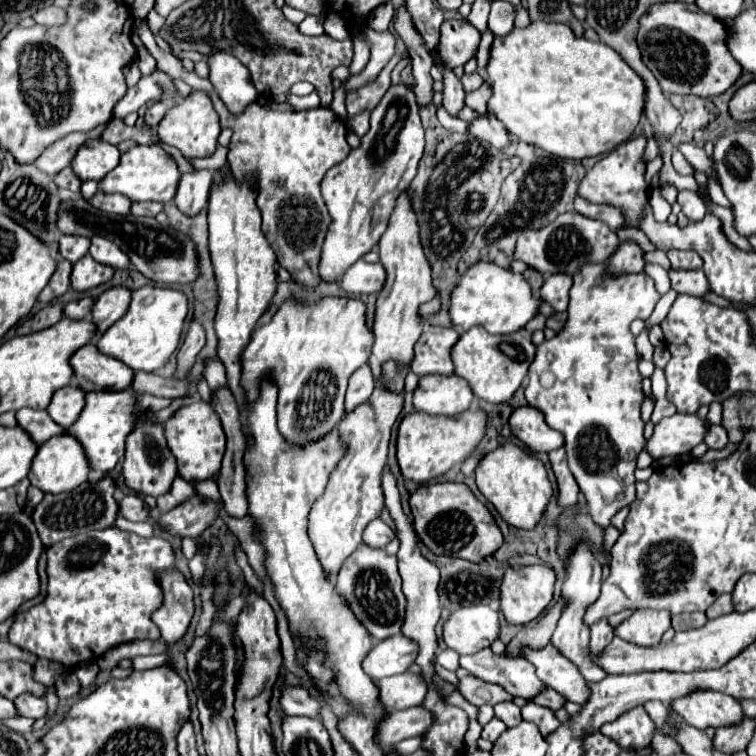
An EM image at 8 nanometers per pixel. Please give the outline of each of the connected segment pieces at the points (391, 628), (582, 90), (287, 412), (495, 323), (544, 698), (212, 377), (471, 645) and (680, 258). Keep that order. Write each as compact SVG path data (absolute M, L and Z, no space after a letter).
M360 544L342 564L336 580L338 594L344 596L354 616L362 622L374 640L384 640L392 634L400 634L404 622L404 594L400 590L400 574L396 570L396 556L388 556L382 548L370 548Z
M540 20L530 22L526 28L514 28L506 36L496 36L486 72L484 82L492 88L488 112L506 126L508 134L560 158L582 160L610 152L632 136L644 106L644 86L640 76L632 74L620 54L602 42L576 38L564 24L546 24Z
M322 298L318 304L296 304L294 300L284 302L268 324L256 328L248 346L244 348L242 378L246 408L260 396L260 384L270 380L278 386L278 430L292 446L308 446L326 434L330 434L344 416L344 394L348 378L362 364L368 362L372 348L372 332L366 328L364 304L352 298Z
M494 262L472 264L450 292L450 322L458 332L466 332L472 326L484 326L490 334L512 334L526 326L526 322L538 314L540 300L532 296L522 274L514 274L508 268L500 268Z
M546 688L546 690L538 692L538 694L532 698L532 702L540 704L540 706L546 706L546 708L550 708L550 710L558 710L558 708L562 708L562 704L564 704L566 700L564 700L564 696L556 694L556 690Z
M208 360L206 362L206 382L210 386L210 390L216 390L218 386L220 388L226 388L228 386L228 378L226 378L226 368L222 366L220 360Z
M478 604L460 608L442 626L442 640L458 654L476 654L498 638L498 610Z
M668 250L668 258L672 262L672 268L702 268L702 258L694 250Z

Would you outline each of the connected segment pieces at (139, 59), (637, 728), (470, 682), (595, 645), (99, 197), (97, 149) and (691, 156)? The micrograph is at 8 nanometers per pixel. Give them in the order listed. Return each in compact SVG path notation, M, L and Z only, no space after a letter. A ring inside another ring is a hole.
M145 48L137 50L134 61L142 75L149 75L156 69L155 59Z
M642 706L632 708L624 712L620 718L616 718L616 722L602 726L602 734L618 742L624 750L632 750L632 746L636 746L638 750L642 750L644 746L650 746L650 738L654 730L656 726L648 718Z
M472 676L462 678L458 682L458 690L474 706L482 706L482 704L494 706L498 702L512 700L512 696L502 686L496 686L490 682L480 682L478 678L472 678Z
M606 620L592 626L590 628L590 656L598 658L604 652L604 648L612 642L612 638L614 638L614 628L608 626Z
M98 190L92 198L88 198L88 202L92 206L96 206L98 210L104 210L110 214L128 214L130 212L130 200L124 198L122 194L106 194L106 192Z
M104 140L82 146L72 162L72 170L80 180L100 182L120 162L120 150Z
M680 144L678 150L684 154L684 158L690 162L690 166L694 166L696 170L702 170L702 172L706 172L706 174L716 176L716 170L714 170L714 166L712 166L712 162L708 160L708 156L706 156L704 150L700 150L700 148L694 146L694 144Z

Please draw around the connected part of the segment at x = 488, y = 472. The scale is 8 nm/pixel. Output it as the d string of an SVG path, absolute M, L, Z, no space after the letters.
M500 442L494 450L482 456L474 474L478 490L496 506L510 526L532 530L532 526L538 524L552 496L552 484L542 460L512 442Z

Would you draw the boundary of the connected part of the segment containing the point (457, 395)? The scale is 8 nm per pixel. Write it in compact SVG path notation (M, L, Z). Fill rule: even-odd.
M456 374L422 376L414 392L416 410L428 412L428 414L456 416L468 410L472 402L474 402L474 394L470 384Z

